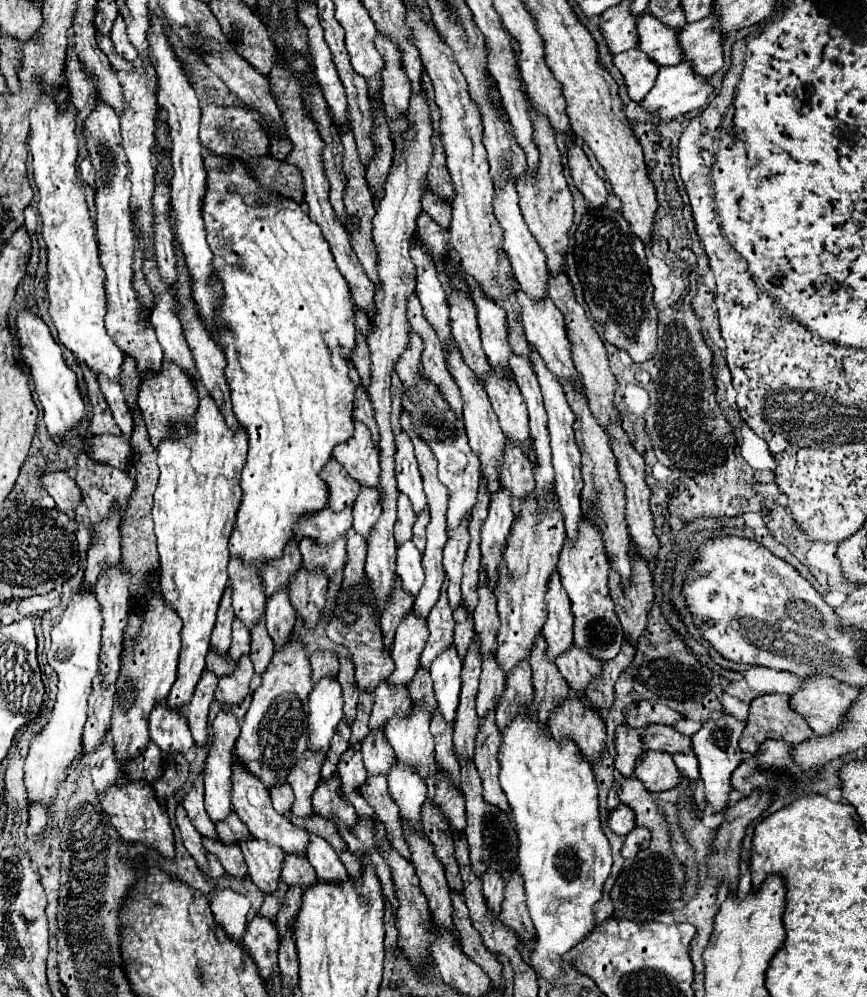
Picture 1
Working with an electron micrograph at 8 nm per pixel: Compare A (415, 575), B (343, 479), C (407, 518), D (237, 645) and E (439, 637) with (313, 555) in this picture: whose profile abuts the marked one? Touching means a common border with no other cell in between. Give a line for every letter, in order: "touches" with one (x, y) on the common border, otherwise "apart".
A: apart
B: apart
C: apart
D: apart
E: apart

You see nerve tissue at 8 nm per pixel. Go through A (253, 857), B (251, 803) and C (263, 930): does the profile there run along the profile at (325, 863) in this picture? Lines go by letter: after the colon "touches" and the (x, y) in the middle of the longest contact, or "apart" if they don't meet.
A: apart
B: touches (307, 844)
C: apart

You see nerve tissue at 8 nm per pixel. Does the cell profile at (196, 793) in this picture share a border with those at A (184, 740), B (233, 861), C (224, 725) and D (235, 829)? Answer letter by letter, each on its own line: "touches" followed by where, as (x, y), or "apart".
A: apart
B: touches (209, 838)
C: touches (203, 799)
D: touches (215, 830)

